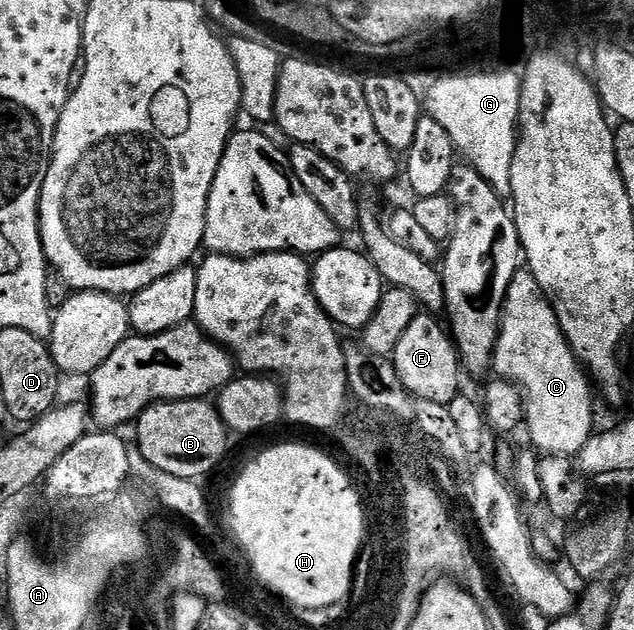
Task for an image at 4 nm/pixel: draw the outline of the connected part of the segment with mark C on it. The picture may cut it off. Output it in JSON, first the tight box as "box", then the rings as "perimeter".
{"box":[492,268,596,456],"perimeter":[[[519,268],[508,288],[492,370],[497,377],[507,378],[521,388],[526,403],[524,426],[530,429],[533,445],[543,455],[575,456],[581,452],[596,430],[596,390],[572,352],[545,292],[536,284],[529,269]]]}

